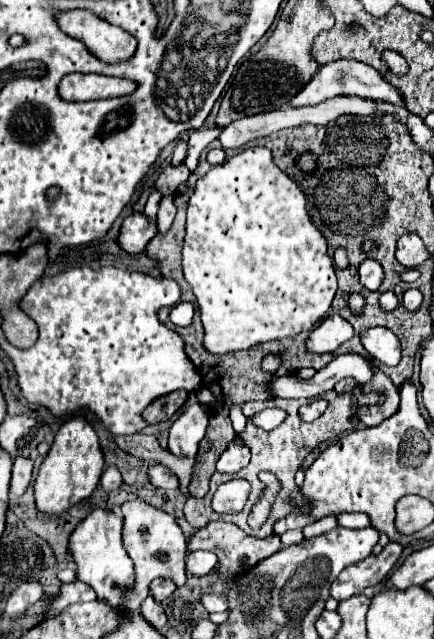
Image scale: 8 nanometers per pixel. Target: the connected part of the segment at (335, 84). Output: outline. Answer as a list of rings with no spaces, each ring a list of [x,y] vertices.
[[[335,60],[335,62],[329,62],[321,68],[319,76],[315,76],[315,80],[291,100],[291,106],[319,104],[319,102],[323,102],[327,98],[335,98],[335,96],[361,96],[361,98],[367,98],[367,100],[391,102],[391,84],[381,76],[379,70],[375,70],[373,66],[369,66],[365,62]]]

